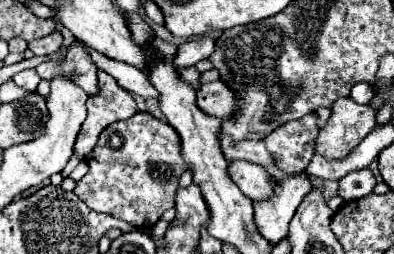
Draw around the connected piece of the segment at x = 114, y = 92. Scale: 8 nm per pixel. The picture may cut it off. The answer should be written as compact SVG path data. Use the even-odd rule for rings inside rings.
M100 70L100 94L96 98L88 98L88 118L82 124L78 134L74 156L86 158L90 150L96 146L100 132L112 122L126 120L136 114L134 98L118 86L118 82Z

